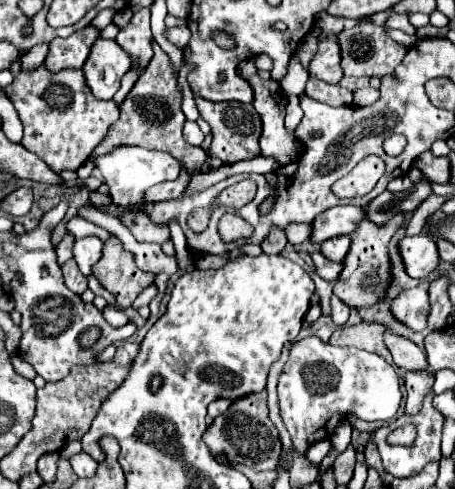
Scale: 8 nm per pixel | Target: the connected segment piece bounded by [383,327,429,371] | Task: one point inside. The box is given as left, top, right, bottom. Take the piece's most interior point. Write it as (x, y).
(406, 355)

